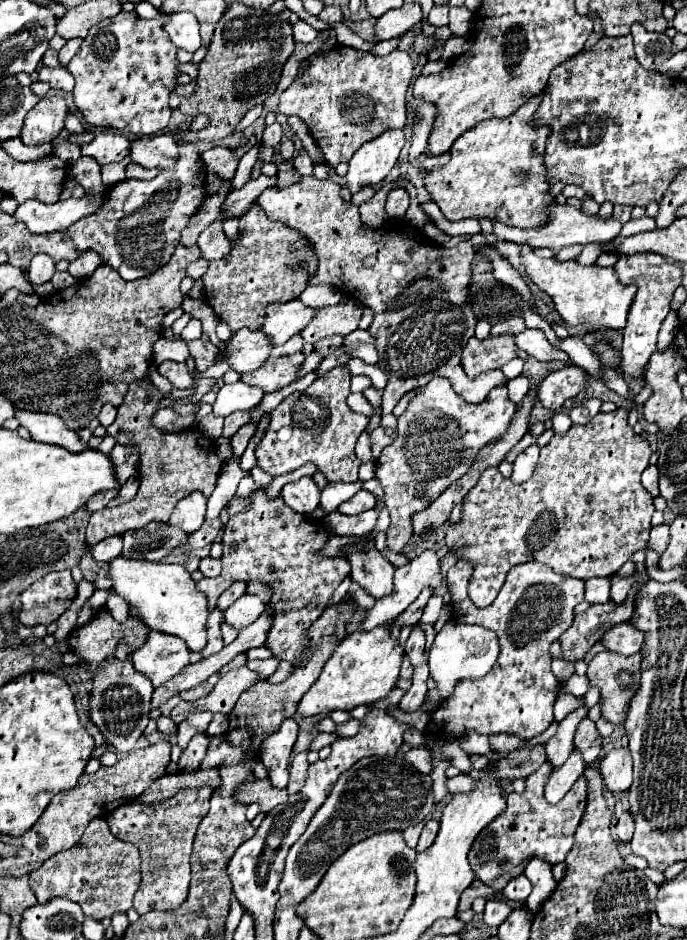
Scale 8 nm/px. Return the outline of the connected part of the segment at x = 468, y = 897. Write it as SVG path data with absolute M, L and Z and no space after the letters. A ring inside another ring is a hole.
M475 879L475 881L473 881L473 883L471 883L471 885L469 885L469 887L463 891L461 901L459 901L459 909L457 909L457 913L463 913L463 911L471 909L473 899L477 899L477 897L485 897L485 899L491 899L491 897L505 899L501 891L495 891L495 889L491 889L491 887L483 885L481 881L477 881L477 879Z

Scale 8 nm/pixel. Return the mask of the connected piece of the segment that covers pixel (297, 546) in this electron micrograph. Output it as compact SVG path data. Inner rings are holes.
M257 489L249 495L249 509L229 517L229 523L223 529L223 571L219 577L203 577L197 587L209 597L209 607L213 609L223 589L235 581L261 581L271 587L273 597L267 603L271 609L273 625L267 633L265 647L279 659L299 665L299 659L309 647L307 631L313 621L325 611L331 595L339 583L349 575L351 565L347 553L351 545L335 557L321 555L319 549L327 543L329 533L325 531L323 521L303 517L295 513L281 495L269 499L263 489Z

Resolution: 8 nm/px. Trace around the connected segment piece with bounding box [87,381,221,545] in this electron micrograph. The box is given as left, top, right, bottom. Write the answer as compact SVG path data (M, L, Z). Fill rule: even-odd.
M143 383L141 387L129 385L129 391L117 409L117 421L107 427L107 435L113 435L117 443L135 443L141 453L139 461L139 493L129 503L115 509L97 511L91 515L87 525L87 543L97 545L105 537L121 535L127 529L141 529L151 521L167 521L173 507L187 497L191 491L203 491L211 495L215 481L221 473L221 459L215 455L215 445L197 429L187 429L181 433L161 433L153 423L151 415L157 411L157 403L162 399L156 387Z

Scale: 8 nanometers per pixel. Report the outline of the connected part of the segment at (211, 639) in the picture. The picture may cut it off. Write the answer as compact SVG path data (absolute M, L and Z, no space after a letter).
M213 609L207 621L207 645L203 649L203 657L209 657L213 653L219 653L223 649L223 637L221 637L221 621L223 621L223 611Z

